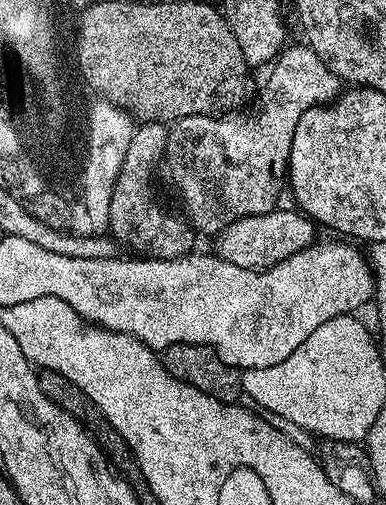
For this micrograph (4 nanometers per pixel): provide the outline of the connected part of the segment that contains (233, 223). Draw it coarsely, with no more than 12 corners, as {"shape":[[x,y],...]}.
{"shape":[[303,212],[229,220],[215,252],[261,270],[317,240]]}

